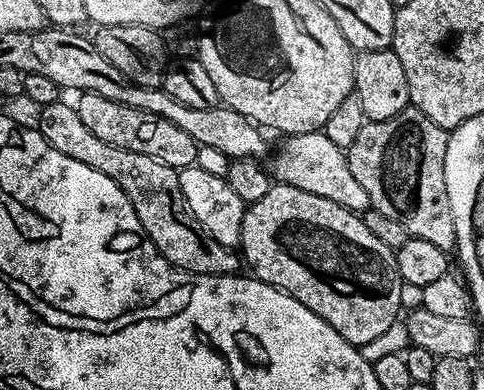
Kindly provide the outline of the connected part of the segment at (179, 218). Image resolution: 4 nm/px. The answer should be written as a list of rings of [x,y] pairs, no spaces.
[[[70,102],[50,103],[38,108],[37,114],[37,130],[41,137],[45,137],[45,141],[49,141],[49,145],[53,145],[53,149],[65,153],[65,157],[73,157],[73,161],[81,161],[81,165],[89,165],[89,169],[97,169],[97,173],[105,173],[109,181],[122,189],[125,197],[129,197],[137,213],[137,221],[145,229],[149,241],[153,241],[159,254],[165,256],[174,267],[198,275],[234,275],[240,270],[240,256],[232,248],[221,245],[221,241],[213,241],[213,237],[205,233],[201,221],[191,215],[185,193],[181,193],[179,171],[176,168],[153,157],[145,157],[145,153],[117,149],[117,145],[101,141],[101,137],[95,136],[81,122],[81,117],[77,117]]]

